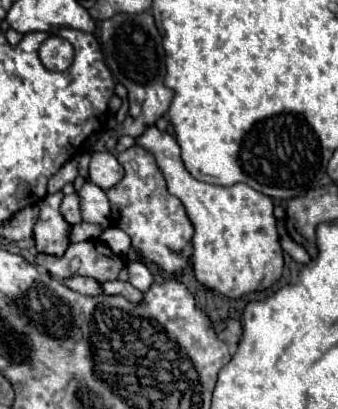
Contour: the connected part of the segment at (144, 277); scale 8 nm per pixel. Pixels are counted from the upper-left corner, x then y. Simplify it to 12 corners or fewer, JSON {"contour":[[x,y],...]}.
{"contour":[[141,259],[127,263],[129,283],[139,291],[149,289],[153,277]]}

